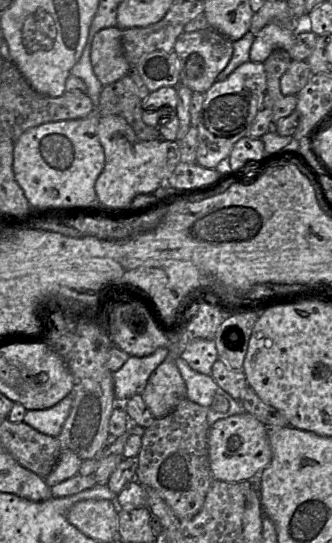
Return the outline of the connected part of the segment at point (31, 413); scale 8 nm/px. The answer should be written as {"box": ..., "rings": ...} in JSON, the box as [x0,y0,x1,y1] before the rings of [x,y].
{"box":[22,393,72,437],"rings":[[[70,393],[60,402],[48,409],[26,410],[22,422],[45,435],[58,437],[62,426],[70,413],[71,404],[72,394]]]}

